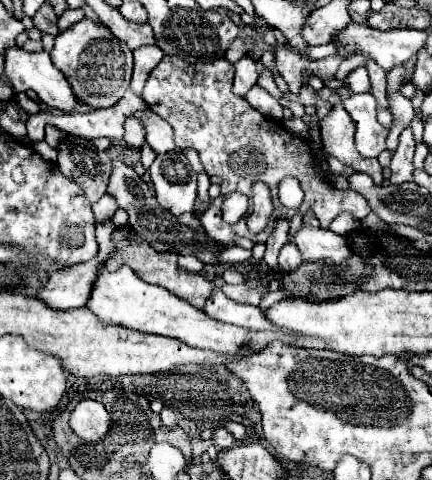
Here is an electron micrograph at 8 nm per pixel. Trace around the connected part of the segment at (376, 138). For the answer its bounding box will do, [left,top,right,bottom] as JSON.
[343,94,389,158]

